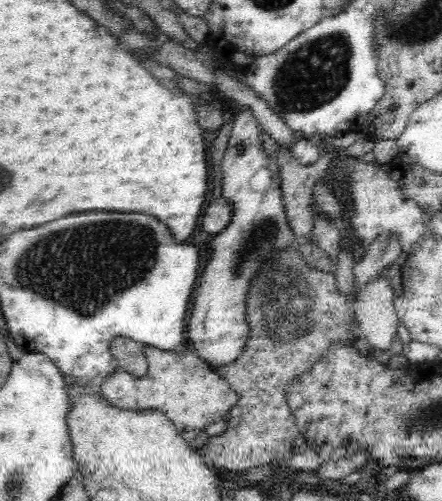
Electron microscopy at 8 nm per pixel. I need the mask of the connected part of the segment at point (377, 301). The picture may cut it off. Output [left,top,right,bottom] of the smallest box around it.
[354,276,400,351]

